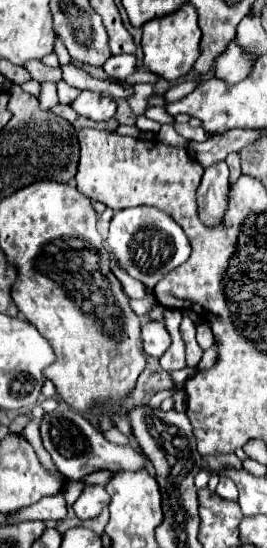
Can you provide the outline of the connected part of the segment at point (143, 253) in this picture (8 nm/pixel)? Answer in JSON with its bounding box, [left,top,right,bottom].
[107,206,191,290]

